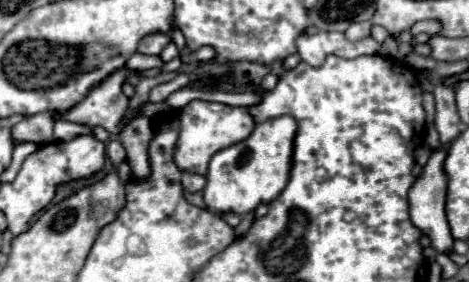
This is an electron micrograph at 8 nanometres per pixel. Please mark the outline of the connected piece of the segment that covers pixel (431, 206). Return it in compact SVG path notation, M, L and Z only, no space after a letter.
M442 145L440 149L434 149L428 163L424 165L422 173L416 177L414 185L408 191L408 203L410 203L410 219L412 223L424 231L424 235L428 235L432 239L432 247L438 253L450 253L452 251L452 235L450 235L450 227L448 227L448 219L446 219L446 211L444 211L444 201L446 201L446 185L448 185L448 177L444 173L444 159L446 159L448 151L446 145Z

